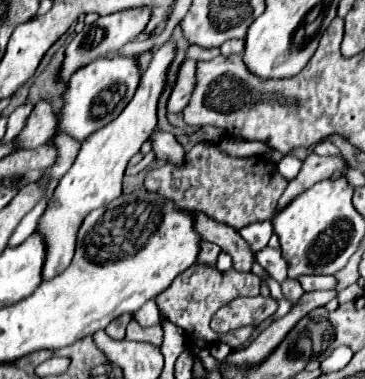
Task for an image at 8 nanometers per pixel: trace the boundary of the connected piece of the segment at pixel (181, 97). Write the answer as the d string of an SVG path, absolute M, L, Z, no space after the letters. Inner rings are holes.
M187 58L179 70L177 84L175 84L171 98L169 98L169 104L167 104L169 112L183 112L183 108L189 104L191 94L195 90L195 80L197 80L195 72L197 72L197 62Z

